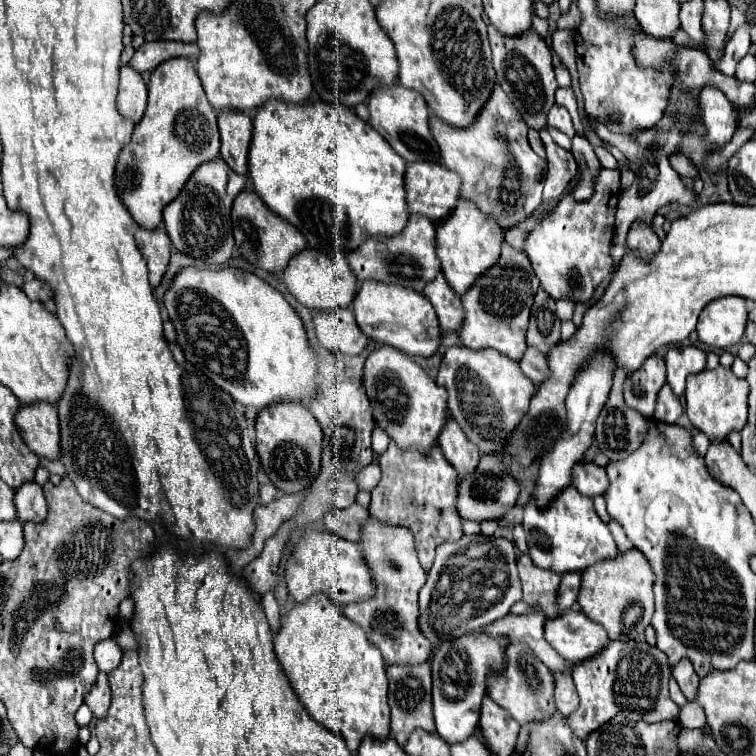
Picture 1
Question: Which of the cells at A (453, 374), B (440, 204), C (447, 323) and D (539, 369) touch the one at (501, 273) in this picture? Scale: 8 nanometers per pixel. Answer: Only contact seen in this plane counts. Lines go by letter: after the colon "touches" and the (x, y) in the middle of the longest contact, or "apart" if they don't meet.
A: touches (490, 348)
B: apart
C: touches (463, 313)
D: touches (523, 353)

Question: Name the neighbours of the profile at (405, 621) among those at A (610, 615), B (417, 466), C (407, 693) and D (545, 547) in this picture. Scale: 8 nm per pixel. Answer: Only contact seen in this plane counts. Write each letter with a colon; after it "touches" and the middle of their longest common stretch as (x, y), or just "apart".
A: apart
B: touches (409, 529)
C: touches (408, 662)
D: apart

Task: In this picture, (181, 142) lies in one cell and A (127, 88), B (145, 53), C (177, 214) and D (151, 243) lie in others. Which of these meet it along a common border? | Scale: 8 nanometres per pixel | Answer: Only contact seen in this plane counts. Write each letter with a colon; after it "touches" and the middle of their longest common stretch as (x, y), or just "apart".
A: touches (146, 106)
B: touches (172, 57)
C: touches (184, 185)
D: touches (148, 228)

